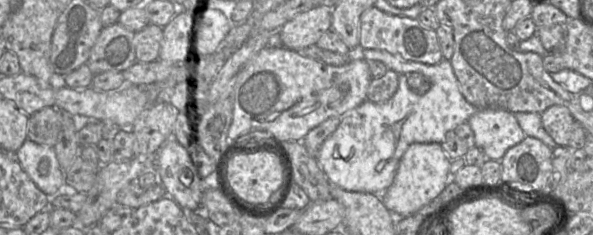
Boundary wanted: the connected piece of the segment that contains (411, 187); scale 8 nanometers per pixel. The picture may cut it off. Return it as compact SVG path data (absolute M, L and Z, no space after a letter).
M412 143L400 159L392 184L380 195L383 204L395 217L414 215L451 182L450 163L440 143Z

